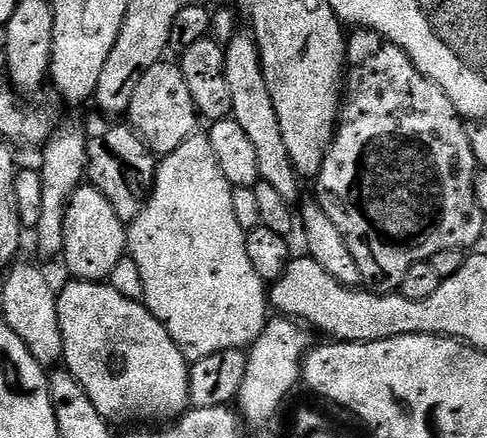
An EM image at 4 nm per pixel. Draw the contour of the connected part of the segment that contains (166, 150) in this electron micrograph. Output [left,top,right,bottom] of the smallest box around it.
[126,60,197,156]

